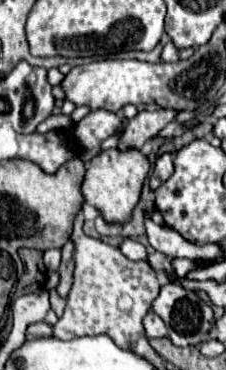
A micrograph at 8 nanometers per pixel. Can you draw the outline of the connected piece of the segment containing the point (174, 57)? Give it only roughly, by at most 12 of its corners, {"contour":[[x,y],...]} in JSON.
{"contour":[[168,41],[162,49],[162,61],[184,61],[194,51],[176,49],[174,43]]}

